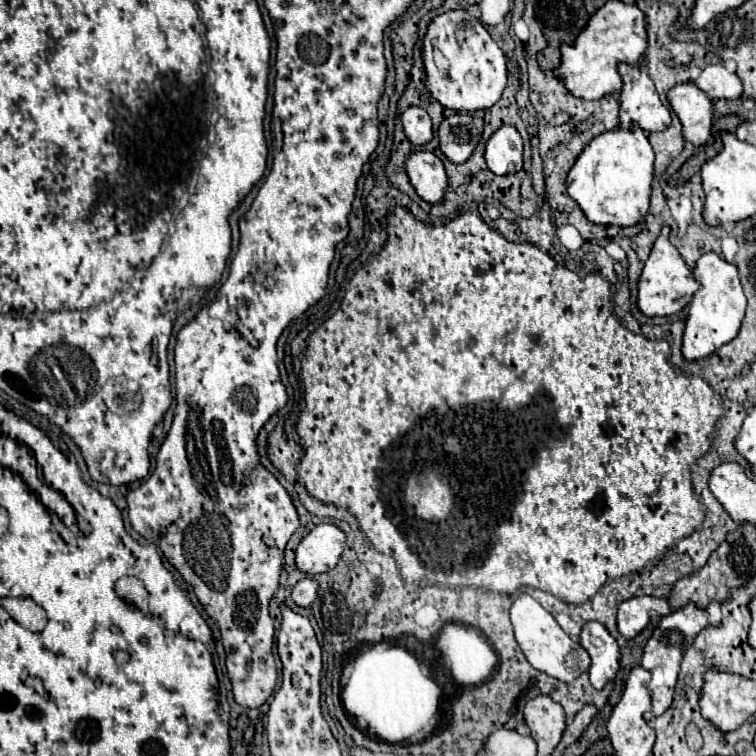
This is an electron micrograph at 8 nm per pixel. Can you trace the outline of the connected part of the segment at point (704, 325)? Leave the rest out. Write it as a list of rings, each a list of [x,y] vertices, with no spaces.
[[[708,252],[698,258],[692,274],[700,282],[700,290],[688,304],[686,328],[682,338],[682,356],[686,360],[706,358],[712,352],[716,352],[722,344],[730,342],[738,334],[746,310],[746,296],[740,286],[738,268],[732,262],[726,262],[718,254]]]

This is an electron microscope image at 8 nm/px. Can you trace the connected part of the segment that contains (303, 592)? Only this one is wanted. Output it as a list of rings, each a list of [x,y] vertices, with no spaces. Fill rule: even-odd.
[[[304,578],[304,580],[300,580],[294,588],[292,588],[292,600],[298,604],[298,606],[302,606],[302,608],[308,608],[312,602],[314,602],[314,598],[316,598],[316,582],[314,580],[310,580],[310,578]]]

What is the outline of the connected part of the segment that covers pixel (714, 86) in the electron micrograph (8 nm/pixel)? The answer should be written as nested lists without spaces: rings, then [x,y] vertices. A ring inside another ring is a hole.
[[[706,66],[694,84],[708,94],[708,98],[740,98],[742,82],[734,72],[728,72],[724,66]]]

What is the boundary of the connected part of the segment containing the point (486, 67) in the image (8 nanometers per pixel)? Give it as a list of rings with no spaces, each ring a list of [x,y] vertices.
[[[448,10],[430,20],[422,44],[426,88],[436,102],[450,110],[476,112],[494,106],[506,88],[506,56],[490,38],[484,24],[466,10]]]

